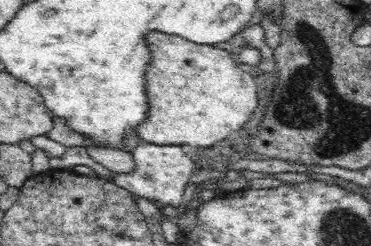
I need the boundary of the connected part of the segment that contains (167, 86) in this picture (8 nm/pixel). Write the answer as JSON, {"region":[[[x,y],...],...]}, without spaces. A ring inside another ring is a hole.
{"region":[[[151,31],[147,36],[150,63],[146,68],[147,118],[133,132],[149,144],[189,146],[213,150],[214,146],[236,137],[236,131],[249,122],[257,108],[257,82],[253,75],[239,68],[227,52],[207,45],[195,44],[183,37]]]}

